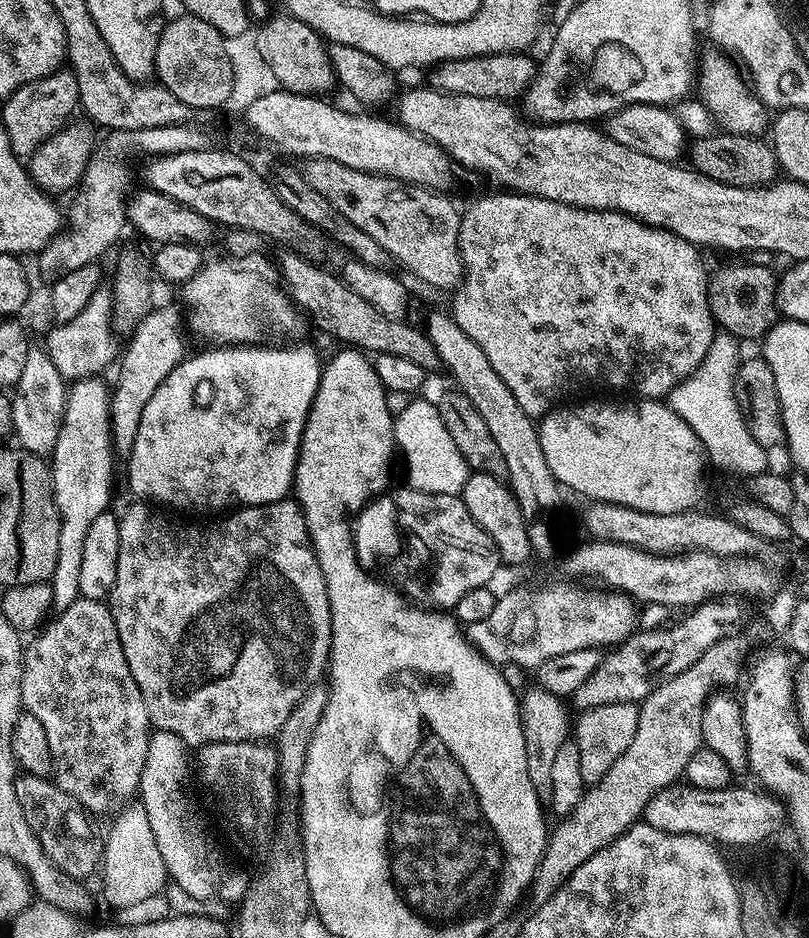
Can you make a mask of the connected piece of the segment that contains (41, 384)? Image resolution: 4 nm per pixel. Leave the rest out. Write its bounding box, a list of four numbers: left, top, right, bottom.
[11,349,67,455]

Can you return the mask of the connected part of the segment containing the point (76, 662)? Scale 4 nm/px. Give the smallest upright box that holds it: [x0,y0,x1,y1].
[22,596,150,814]

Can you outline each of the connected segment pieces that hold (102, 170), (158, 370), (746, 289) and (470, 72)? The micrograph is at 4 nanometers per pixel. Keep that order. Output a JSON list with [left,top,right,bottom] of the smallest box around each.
[[38,124,202,282],[108,310,186,457],[708,262,778,341],[427,52,537,102]]

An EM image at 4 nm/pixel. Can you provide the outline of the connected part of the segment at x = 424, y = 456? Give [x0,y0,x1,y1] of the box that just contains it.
[394,398,470,496]

